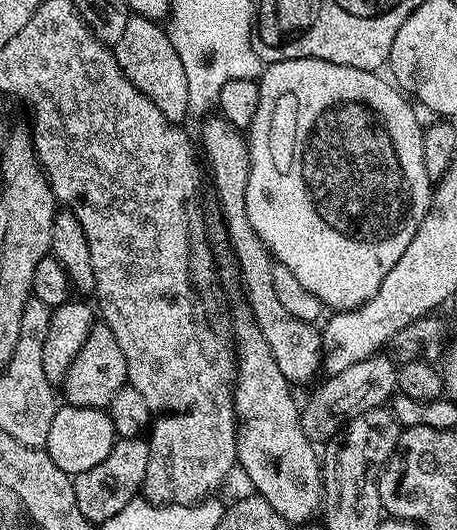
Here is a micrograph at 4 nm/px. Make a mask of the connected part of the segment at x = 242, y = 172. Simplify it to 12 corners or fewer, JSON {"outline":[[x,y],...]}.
{"outline":[[201,126],[207,174],[245,281],[247,309],[291,384],[323,370],[321,330],[275,293],[275,259],[247,220],[249,143]]}

